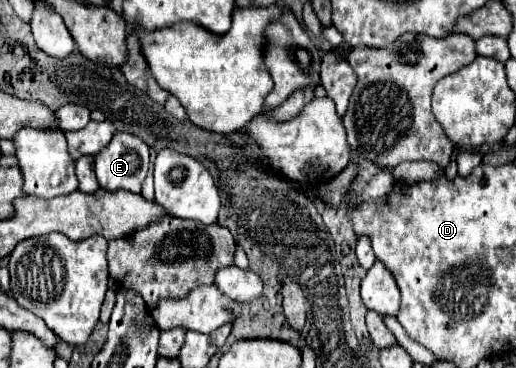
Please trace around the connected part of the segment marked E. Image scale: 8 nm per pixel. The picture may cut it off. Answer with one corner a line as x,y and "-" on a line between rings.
118,131
110,145
94,157
94,171
104,189
140,193
150,171
150,149
140,137

